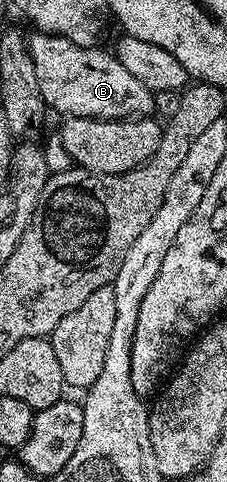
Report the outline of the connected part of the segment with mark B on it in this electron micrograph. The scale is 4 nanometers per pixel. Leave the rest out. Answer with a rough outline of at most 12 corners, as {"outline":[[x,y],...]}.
{"outline":[[28,37],[47,108],[120,121],[154,94],[113,52]]}

